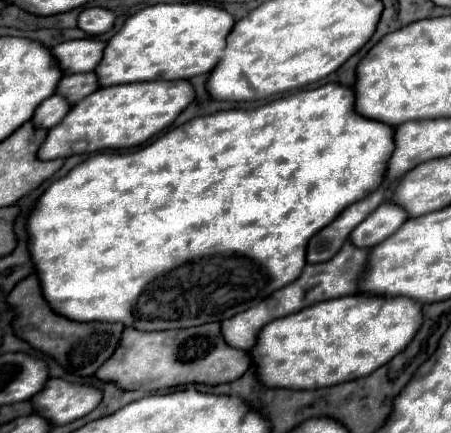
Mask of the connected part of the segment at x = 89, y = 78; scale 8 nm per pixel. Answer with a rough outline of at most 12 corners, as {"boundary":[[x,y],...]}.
{"boundary":[[75,73],[59,81],[55,93],[73,103],[97,89],[95,73]]}

